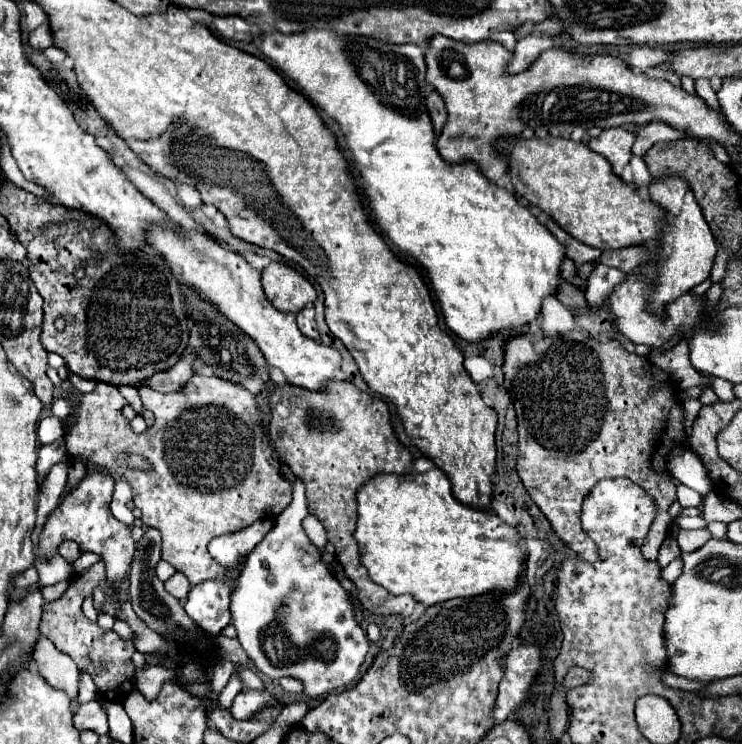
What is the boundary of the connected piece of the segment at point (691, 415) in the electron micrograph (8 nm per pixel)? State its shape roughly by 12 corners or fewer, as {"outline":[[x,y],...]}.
{"outline":[[687,397],[683,409],[687,419],[693,421],[697,417],[701,405],[699,399]]}

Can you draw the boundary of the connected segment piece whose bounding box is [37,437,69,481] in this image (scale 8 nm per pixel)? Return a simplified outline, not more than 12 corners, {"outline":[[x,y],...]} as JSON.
{"outline":[[65,439],[39,447],[37,479],[41,481],[51,465],[69,461]]}

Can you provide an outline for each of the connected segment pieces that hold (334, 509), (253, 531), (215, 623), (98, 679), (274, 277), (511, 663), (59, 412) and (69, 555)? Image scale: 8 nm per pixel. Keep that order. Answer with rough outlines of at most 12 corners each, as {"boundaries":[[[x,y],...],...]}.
{"boundaries":[[[349,381],[271,385],[269,437],[303,479],[357,599],[413,615],[367,575],[357,487],[409,473],[389,407]],[[257,521],[209,543],[223,565],[235,565],[269,533],[273,521]],[[235,581],[189,591],[185,613],[207,633],[229,625]],[[101,561],[45,603],[39,631],[101,695],[133,691],[135,633],[89,621],[85,597],[105,581]],[[285,263],[261,279],[279,311],[297,313],[317,299],[315,287]],[[533,645],[507,653],[505,677],[493,707],[505,721],[529,695],[541,669]],[[63,397],[53,401],[53,415],[65,419],[77,411],[79,405]],[[65,541],[59,555],[69,563],[81,555],[79,545]]]}

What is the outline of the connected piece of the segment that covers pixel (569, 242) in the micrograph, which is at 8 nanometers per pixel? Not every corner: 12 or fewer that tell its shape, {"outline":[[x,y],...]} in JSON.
{"outline":[[553,219],[545,227],[577,265],[599,261],[599,249],[581,245]]}

